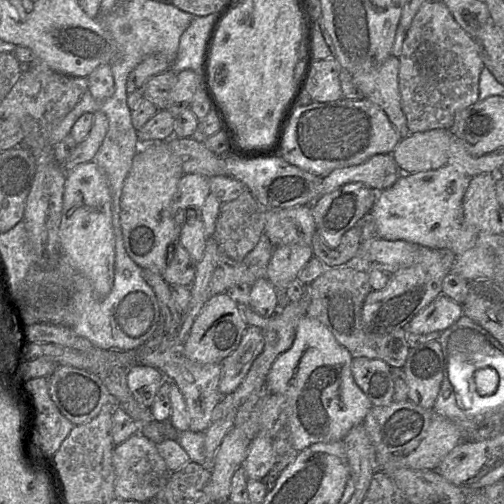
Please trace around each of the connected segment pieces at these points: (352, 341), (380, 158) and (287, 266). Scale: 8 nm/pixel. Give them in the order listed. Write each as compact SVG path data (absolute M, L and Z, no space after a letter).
M328 268L307 285L310 304L307 315L321 322L353 358L379 359L390 367L402 369L409 345L404 329L397 329L387 334L368 332L361 319L361 312L367 295L372 291L366 272L351 268Z
M392 154L374 155L361 164L338 168L322 177L318 195L310 205L347 183L360 182L380 192L393 185L402 174Z
M311 245L275 247L266 269L266 279L282 294L312 257Z

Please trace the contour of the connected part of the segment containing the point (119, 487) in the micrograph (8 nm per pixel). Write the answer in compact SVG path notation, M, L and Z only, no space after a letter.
M140 432L115 446L113 466L115 470L115 498L121 500L148 502L156 496L161 496L161 492L171 473L159 454L156 444Z

